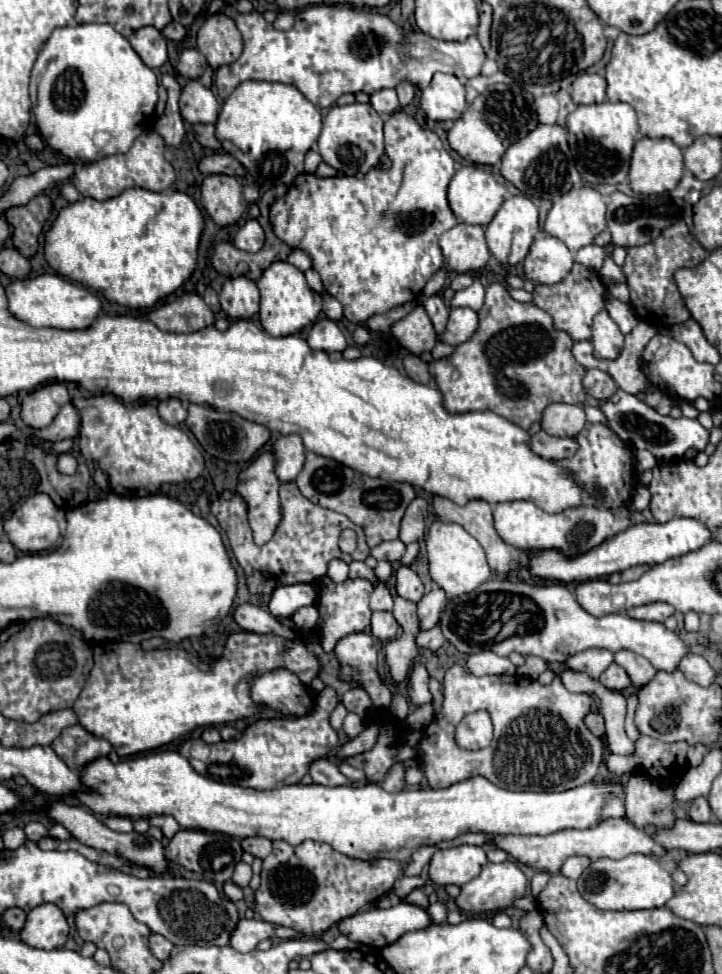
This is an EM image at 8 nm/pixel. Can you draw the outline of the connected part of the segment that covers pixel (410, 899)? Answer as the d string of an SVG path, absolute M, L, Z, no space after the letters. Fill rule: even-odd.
M416 887L414 891L410 891L406 897L404 897L404 901L406 903L414 903L414 905L418 905L418 907L428 907L428 897L426 897L426 893L424 893L424 887Z

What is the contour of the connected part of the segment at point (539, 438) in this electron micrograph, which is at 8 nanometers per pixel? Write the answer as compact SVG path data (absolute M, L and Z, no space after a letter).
M538 431L530 435L530 449L534 449L534 453L538 453L542 459L566 459L576 453L578 445L574 439L558 439L544 431Z

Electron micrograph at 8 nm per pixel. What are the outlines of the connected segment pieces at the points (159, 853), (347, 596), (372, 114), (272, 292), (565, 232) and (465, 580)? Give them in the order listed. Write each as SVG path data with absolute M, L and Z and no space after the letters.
M64 801L48 803L48 817L54 819L56 823L62 823L80 843L84 843L88 847L94 847L94 849L100 849L100 851L106 851L106 853L118 853L118 857L126 857L126 861L134 861L134 865L146 865L146 869L150 869L154 873L168 873L170 871L170 865L168 865L164 851L162 851L162 843L148 833L140 835L136 831L132 831L132 833L112 831L92 813L84 811L82 807L66 805Z
M320 577L318 581L314 581L314 585L318 587L318 623L316 629L322 635L322 649L328 653L336 647L336 643L350 635L350 633L358 633L358 631L366 631L370 625L370 607L368 607L368 599L372 593L372 583L366 579L348 579L344 583L334 583L330 577Z
M352 103L344 107L334 105L324 117L322 133L318 137L318 153L322 155L324 163L344 175L368 173L384 153L382 117L372 109L370 103Z
M274 261L268 269L264 269L262 277L256 281L260 289L260 323L264 331L272 337L292 335L308 325L312 325L322 311L322 297L312 291L304 279L304 273L294 269L294 265L286 261Z
M592 187L570 189L570 193L564 193L562 197L558 197L554 201L552 209L548 211L548 217L544 223L544 231L550 237L564 241L572 253L584 245L590 245L594 241L594 237L598 233L602 233L604 229L606 229L606 203L602 199L602 195Z
M434 521L430 529L424 535L426 551L428 551L428 563L430 563L430 577L450 595L462 595L474 591L478 585L488 581L492 577L492 571L486 563L484 549L480 543L460 525L456 523L442 523Z

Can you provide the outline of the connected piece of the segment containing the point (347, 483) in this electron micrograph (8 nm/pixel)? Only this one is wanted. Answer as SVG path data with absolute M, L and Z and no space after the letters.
M306 453L306 465L300 471L296 485L306 499L314 501L320 507L338 511L338 513L350 517L350 521L354 521L356 525L360 525L366 533L368 547L376 547L382 541L398 539L400 519L402 519L406 507L410 505L410 501L416 497L410 483L372 479L334 459L328 459L328 457L316 455L316 453Z

